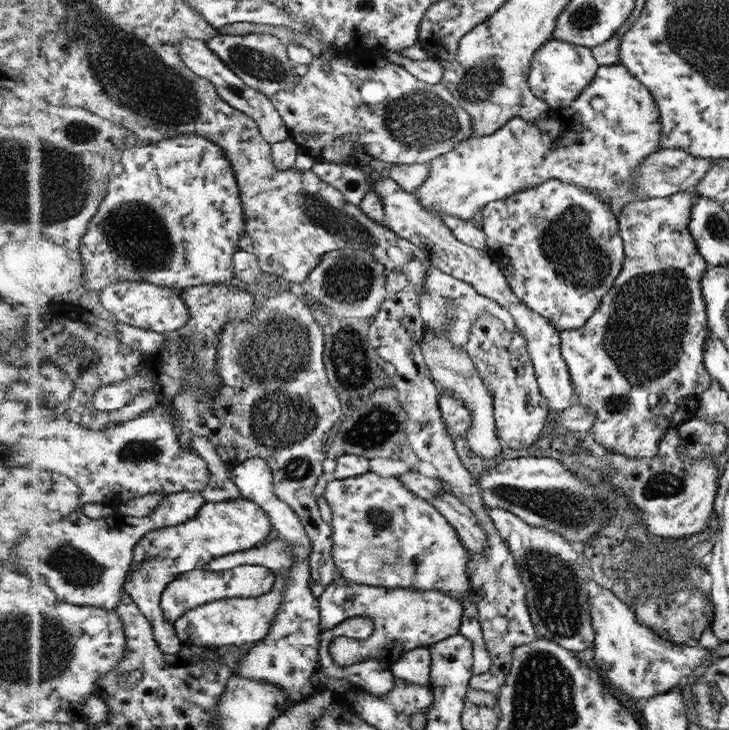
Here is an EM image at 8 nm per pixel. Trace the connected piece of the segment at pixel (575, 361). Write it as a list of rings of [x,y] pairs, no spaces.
[[[691,189],[665,198],[638,199],[619,210],[626,254],[621,276],[584,326],[559,332],[576,401],[594,414],[589,433],[610,452],[631,459],[653,457],[664,432],[696,416],[701,397],[711,385],[712,376],[704,363],[708,307],[701,285],[709,264],[702,259],[690,231],[695,195]]]

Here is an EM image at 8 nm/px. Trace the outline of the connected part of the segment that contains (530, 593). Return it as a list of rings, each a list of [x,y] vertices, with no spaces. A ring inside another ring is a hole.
[[[492,508],[487,513],[514,557],[515,567],[525,584],[525,599],[537,636],[575,653],[593,646],[593,618],[588,608],[590,580],[578,562],[578,552],[561,534],[546,527],[530,526],[525,519],[505,508]]]

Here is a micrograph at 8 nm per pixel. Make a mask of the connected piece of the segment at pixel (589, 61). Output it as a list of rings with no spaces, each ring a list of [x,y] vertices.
[[[551,38],[537,50],[533,57],[529,72],[529,86],[534,94],[550,104],[550,108],[569,107],[573,100],[592,84],[599,68],[600,64],[593,57],[590,48]]]

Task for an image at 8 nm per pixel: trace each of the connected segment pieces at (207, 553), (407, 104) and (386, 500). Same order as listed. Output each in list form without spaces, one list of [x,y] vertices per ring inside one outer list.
[[[240,496],[233,501],[206,503],[199,515],[186,524],[159,528],[148,533],[146,538],[138,543],[133,567],[124,589],[138,603],[144,616],[152,622],[154,640],[159,642],[164,652],[180,654],[185,645],[178,634],[177,626],[167,618],[162,606],[163,594],[168,585],[181,574],[206,569],[206,565],[217,558],[260,546],[260,542],[264,542],[274,529],[273,520],[260,504]]]
[[[339,51],[330,61],[331,73],[324,73],[322,65],[320,59],[314,58],[295,87],[287,93],[279,92],[271,97],[290,129],[292,140],[306,156],[342,164],[352,155],[354,148],[360,148],[362,152],[391,166],[430,163],[445,152],[454,150],[459,142],[470,138],[472,134],[469,114],[446,86],[422,82],[405,68],[390,62],[390,59],[370,60],[368,56],[353,57]]]
[[[369,471],[353,478],[326,483],[322,494],[333,510],[333,559],[346,580],[387,589],[439,590],[461,600],[471,590],[467,566],[472,556],[456,528],[430,501],[414,494],[398,477],[382,478]]]

